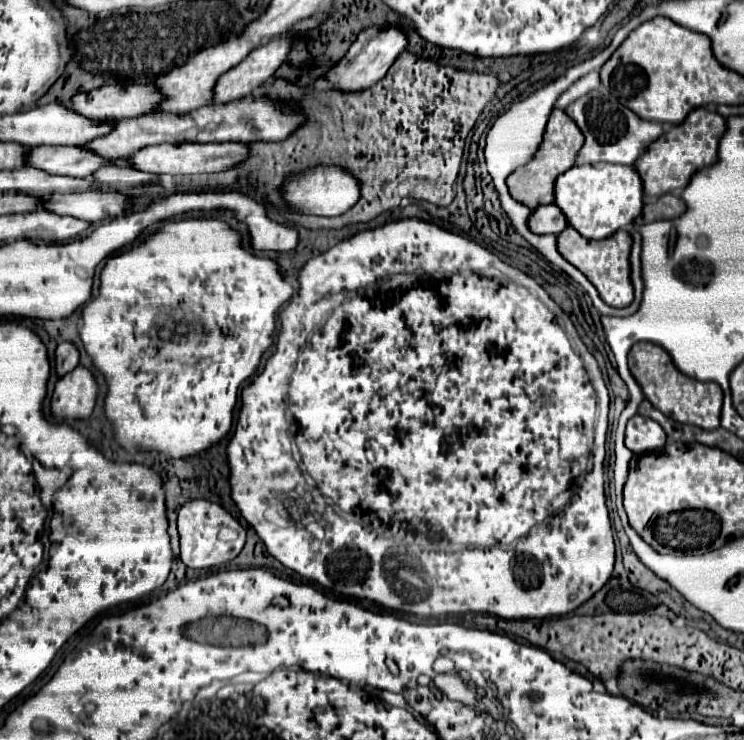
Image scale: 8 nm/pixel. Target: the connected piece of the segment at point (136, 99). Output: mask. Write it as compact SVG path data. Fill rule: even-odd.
M106 84L72 96L70 108L90 120L122 120L152 112L162 102L154 84Z

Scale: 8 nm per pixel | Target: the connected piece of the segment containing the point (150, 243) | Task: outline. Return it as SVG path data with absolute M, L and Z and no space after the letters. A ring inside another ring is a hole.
M180 218L180 220L164 220L160 230L146 236L144 242L138 246L132 246L126 252L120 252L116 256L110 256L100 272L100 294L98 298L90 300L81 311L81 322L78 332L86 354L90 356L94 368L104 376L108 392L104 398L104 416L114 428L114 440L124 450L142 450L142 452L160 452L166 454L170 460L180 458L192 458L206 452L210 446L224 440L232 428L232 414L234 406L238 402L238 390L242 384L248 384L260 366L260 360L268 348L276 342L276 314L278 310L294 296L292 284L284 280L284 274L280 272L280 266L276 260L268 256L258 256L248 248L242 248L242 236L238 230L230 228L224 220L218 218ZM200 318L202 322L196 324L194 320ZM172 320L180 322L172 326L170 330L186 330L186 324L194 324L194 332L190 332L188 338L180 340L160 340L160 332L164 326L168 326Z

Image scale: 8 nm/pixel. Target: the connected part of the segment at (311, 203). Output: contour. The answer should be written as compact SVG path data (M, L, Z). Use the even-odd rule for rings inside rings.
M318 166L304 170L296 176L290 176L288 184L284 186L284 200L300 210L302 214L316 214L316 216L340 216L348 208L352 208L360 198L360 184L352 178L344 168L336 166Z

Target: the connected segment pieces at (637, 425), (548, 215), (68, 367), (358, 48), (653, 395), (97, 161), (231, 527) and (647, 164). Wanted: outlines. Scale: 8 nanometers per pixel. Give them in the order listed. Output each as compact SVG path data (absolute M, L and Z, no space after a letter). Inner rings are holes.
M632 416L626 426L626 448L634 454L640 452L652 452L662 448L666 442L666 434L660 428L658 422L646 418L646 416Z
M556 204L540 206L528 218L528 228L532 228L534 234L560 234L566 226L566 218Z
M70 342L58 344L58 348L56 348L56 374L58 374L58 378L72 372L76 366L78 366L78 350L74 348L74 344L70 344Z
M388 26L388 28L366 28L358 34L356 42L350 46L348 54L326 74L326 78L344 92L356 92L356 90L364 90L370 88L372 84L376 84L378 80L382 80L388 72L388 68L394 64L396 56L406 50L408 46L408 36L404 32L404 28L400 26Z
M636 342L628 354L628 368L634 380L640 384L644 396L658 408L664 416L682 424L692 424L704 430L716 430L720 426L722 390L716 382L700 382L682 374L670 360L668 352L652 342Z
M36 146L26 154L26 166L56 176L88 178L104 164L108 162L80 146Z
M190 500L178 510L178 534L180 534L180 560L188 568L210 568L236 558L246 542L246 530L240 522L210 500Z
M696 108L688 114L688 118L682 124L674 126L670 132L654 140L648 146L648 152L644 152L644 156L640 156L640 160L636 160L634 164L636 172L644 182L644 194L662 196L676 188L686 188L694 172L712 166L718 160L718 142L724 130L726 130L726 120L720 114Z

